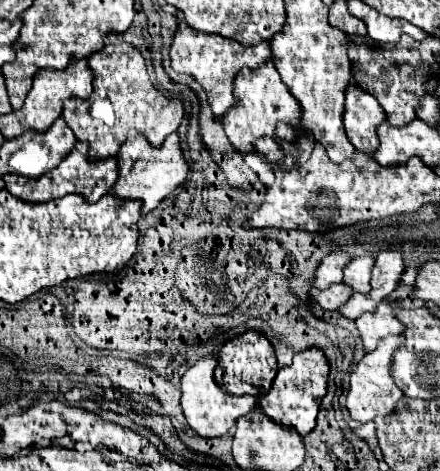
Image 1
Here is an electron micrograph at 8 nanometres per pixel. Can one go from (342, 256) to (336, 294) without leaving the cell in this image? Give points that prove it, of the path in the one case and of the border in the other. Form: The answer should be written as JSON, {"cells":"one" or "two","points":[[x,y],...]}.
{"cells":"two","points":[[313,291],[325,290],[328,289],[331,285],[343,282]]}

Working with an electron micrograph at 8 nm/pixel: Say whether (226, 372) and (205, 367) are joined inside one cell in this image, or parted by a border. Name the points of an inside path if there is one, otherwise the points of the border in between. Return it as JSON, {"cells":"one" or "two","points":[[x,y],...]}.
{"cells":"two","points":[[218,350],[218,367],[215,371],[216,382],[219,382],[219,385],[228,394],[247,394],[258,397],[259,399]]}

